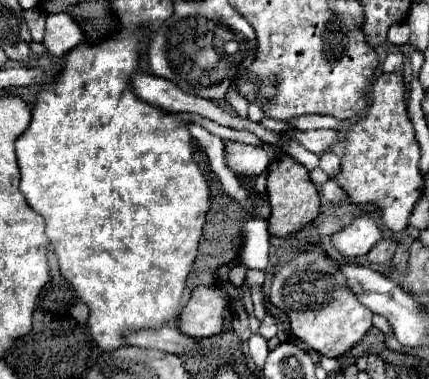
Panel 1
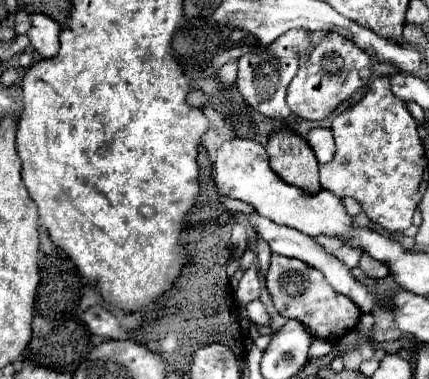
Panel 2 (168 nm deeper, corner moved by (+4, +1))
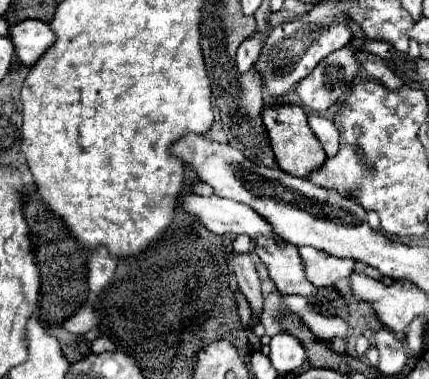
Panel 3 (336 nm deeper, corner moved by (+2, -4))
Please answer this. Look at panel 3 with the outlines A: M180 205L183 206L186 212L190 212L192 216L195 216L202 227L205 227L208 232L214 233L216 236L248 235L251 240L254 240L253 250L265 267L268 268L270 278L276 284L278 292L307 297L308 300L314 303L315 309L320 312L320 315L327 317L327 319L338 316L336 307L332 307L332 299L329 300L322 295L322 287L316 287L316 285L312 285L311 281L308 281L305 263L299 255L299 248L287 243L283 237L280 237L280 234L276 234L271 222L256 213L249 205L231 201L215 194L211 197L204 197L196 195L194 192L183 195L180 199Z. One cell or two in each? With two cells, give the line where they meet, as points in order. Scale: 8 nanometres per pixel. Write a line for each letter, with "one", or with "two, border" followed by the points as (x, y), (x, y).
A: two, border (254, 241), (259, 238), (266, 238), (278, 244), (287, 243)

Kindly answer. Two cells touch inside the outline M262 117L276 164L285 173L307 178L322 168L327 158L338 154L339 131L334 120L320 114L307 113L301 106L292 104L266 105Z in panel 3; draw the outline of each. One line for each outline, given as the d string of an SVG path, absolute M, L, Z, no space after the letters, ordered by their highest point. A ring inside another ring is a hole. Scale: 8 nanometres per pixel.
M266 105L262 112L263 123L270 139L270 146L276 158L278 168L295 177L307 178L324 166L326 152L317 140L308 123L308 113L301 106Z
M308 113L308 123L310 130L322 144L326 157L331 158L338 154L339 131L334 120L326 119L320 114Z

